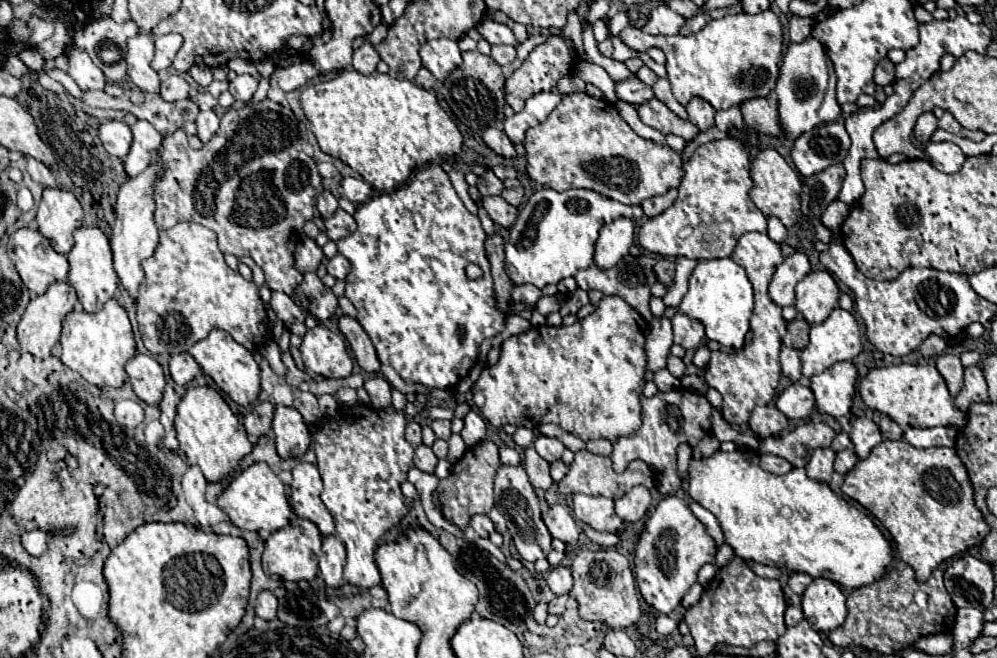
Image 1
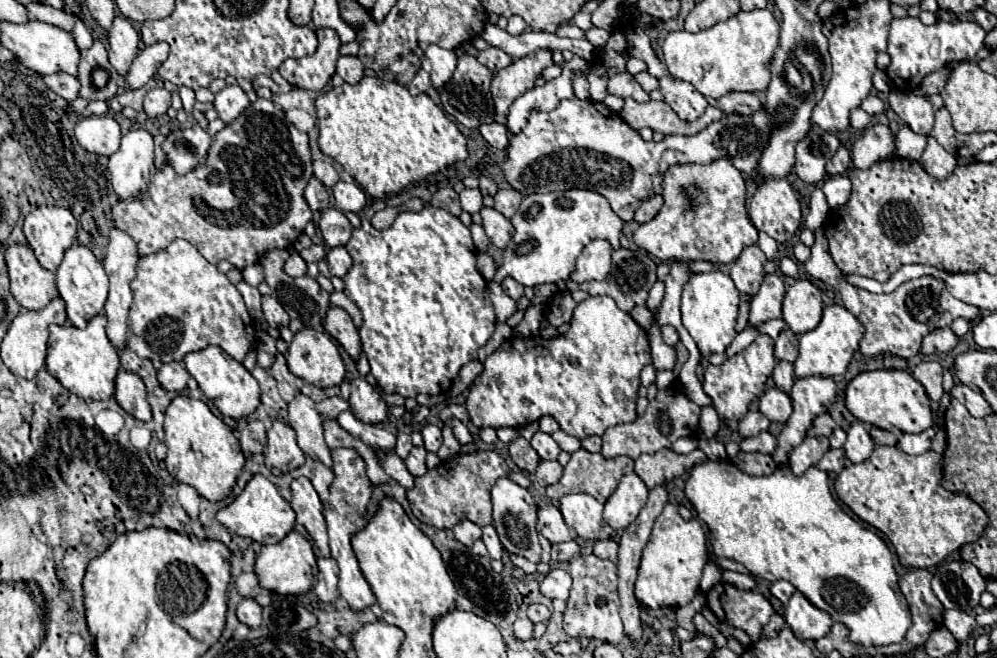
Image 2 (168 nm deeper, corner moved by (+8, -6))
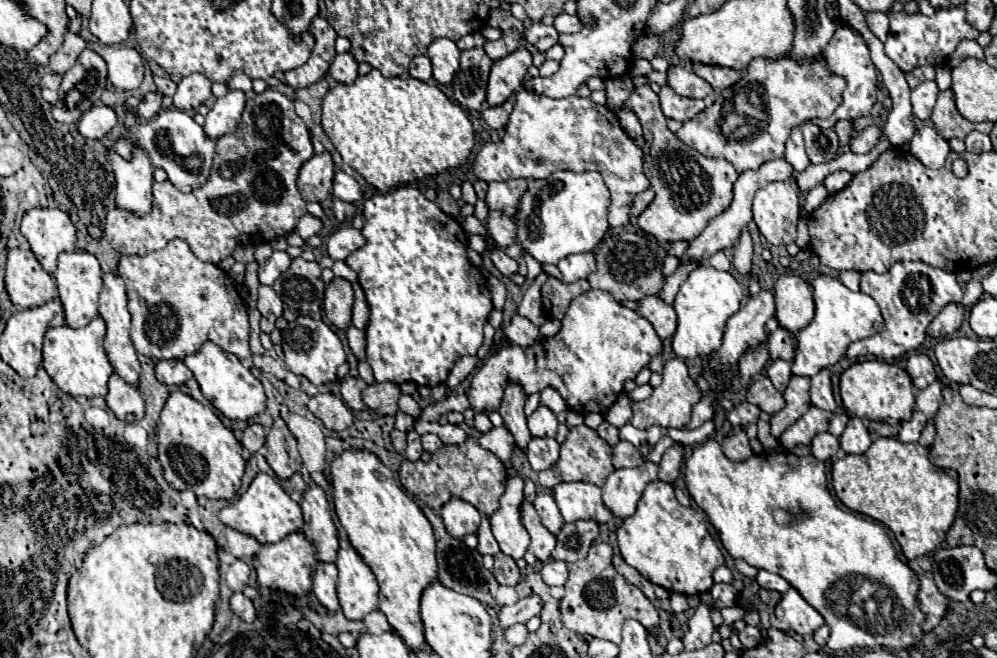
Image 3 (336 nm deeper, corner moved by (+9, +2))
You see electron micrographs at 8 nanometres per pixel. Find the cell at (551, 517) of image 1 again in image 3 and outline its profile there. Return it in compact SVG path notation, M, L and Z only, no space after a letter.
M538 493L532 505L534 505L534 509L536 509L536 513L538 513L542 525L544 525L550 533L556 535L556 533L560 531L560 527L564 525L564 519L562 519L562 515L560 515L560 511L558 511L558 505L556 505L554 497L548 495L548 493Z

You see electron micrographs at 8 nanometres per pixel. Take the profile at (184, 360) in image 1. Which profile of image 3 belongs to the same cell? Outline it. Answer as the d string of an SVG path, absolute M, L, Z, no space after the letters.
M178 359L172 361L158 361L156 363L156 379L168 387L182 385L192 377L192 371Z

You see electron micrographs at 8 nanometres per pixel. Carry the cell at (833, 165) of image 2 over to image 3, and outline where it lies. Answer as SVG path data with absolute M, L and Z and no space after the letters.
M838 121L836 125L834 125L834 131L838 133L838 137L840 137L840 147L846 147L848 145L848 141L850 141L850 135L852 135L852 121Z

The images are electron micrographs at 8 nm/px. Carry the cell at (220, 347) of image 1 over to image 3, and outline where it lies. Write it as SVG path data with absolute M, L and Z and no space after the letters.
M206 341L202 349L194 355L188 355L184 359L184 365L194 373L202 395L228 419L232 421L246 421L252 419L266 409L266 395L262 383L250 373L250 369L242 367L236 355L222 351L218 345L212 345L212 341Z

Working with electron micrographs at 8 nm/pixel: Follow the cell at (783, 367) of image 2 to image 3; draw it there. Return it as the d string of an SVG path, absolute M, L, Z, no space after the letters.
M782 359L772 361L772 363L768 365L766 373L768 373L772 385L774 385L780 393L786 389L786 385L788 385L788 381L790 381L790 377L792 377L792 373L790 373L790 363L788 363L788 361L782 361Z

